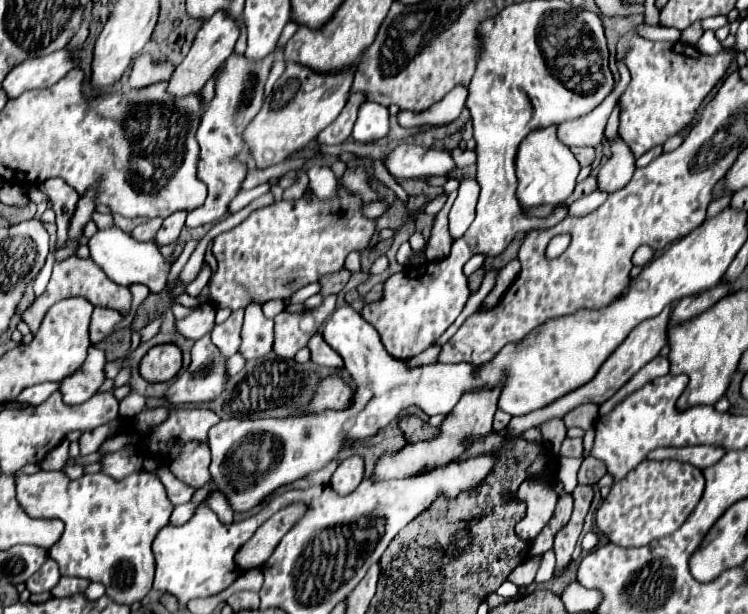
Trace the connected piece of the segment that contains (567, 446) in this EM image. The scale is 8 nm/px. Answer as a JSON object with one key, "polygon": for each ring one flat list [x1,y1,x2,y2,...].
{"polygon":[[566,437,562,441,562,447,560,447,560,455,562,457,582,457,582,439,570,439]]}

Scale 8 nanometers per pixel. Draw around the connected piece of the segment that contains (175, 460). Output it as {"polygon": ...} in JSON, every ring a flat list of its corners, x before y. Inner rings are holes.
{"polygon":[[182,443,172,449,168,461,172,473,182,482,194,488,209,483,211,452,206,443]]}

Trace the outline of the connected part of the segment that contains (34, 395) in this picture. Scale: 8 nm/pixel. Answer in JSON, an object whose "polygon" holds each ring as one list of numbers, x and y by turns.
{"polygon":[[46,382,26,388,20,393,16,401,20,404,38,406,43,403,52,393,59,390,60,383]]}

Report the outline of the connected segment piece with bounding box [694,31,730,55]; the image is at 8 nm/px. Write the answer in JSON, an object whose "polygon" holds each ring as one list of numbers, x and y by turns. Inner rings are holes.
{"polygon":[[706,31,704,35,700,38,700,40,694,45,700,53,714,55,716,53,720,53,720,51,728,51,730,49,726,49,724,47,720,47,720,41,716,39,716,35,714,35,714,31]]}

